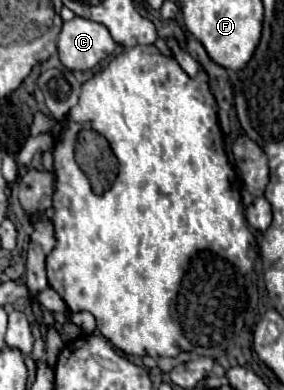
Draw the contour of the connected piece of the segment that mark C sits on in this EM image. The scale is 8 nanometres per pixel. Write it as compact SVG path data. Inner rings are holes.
M83 17L65 21L57 41L59 59L69 71L87 71L105 59L105 55L113 53L113 49L115 41L109 29Z

